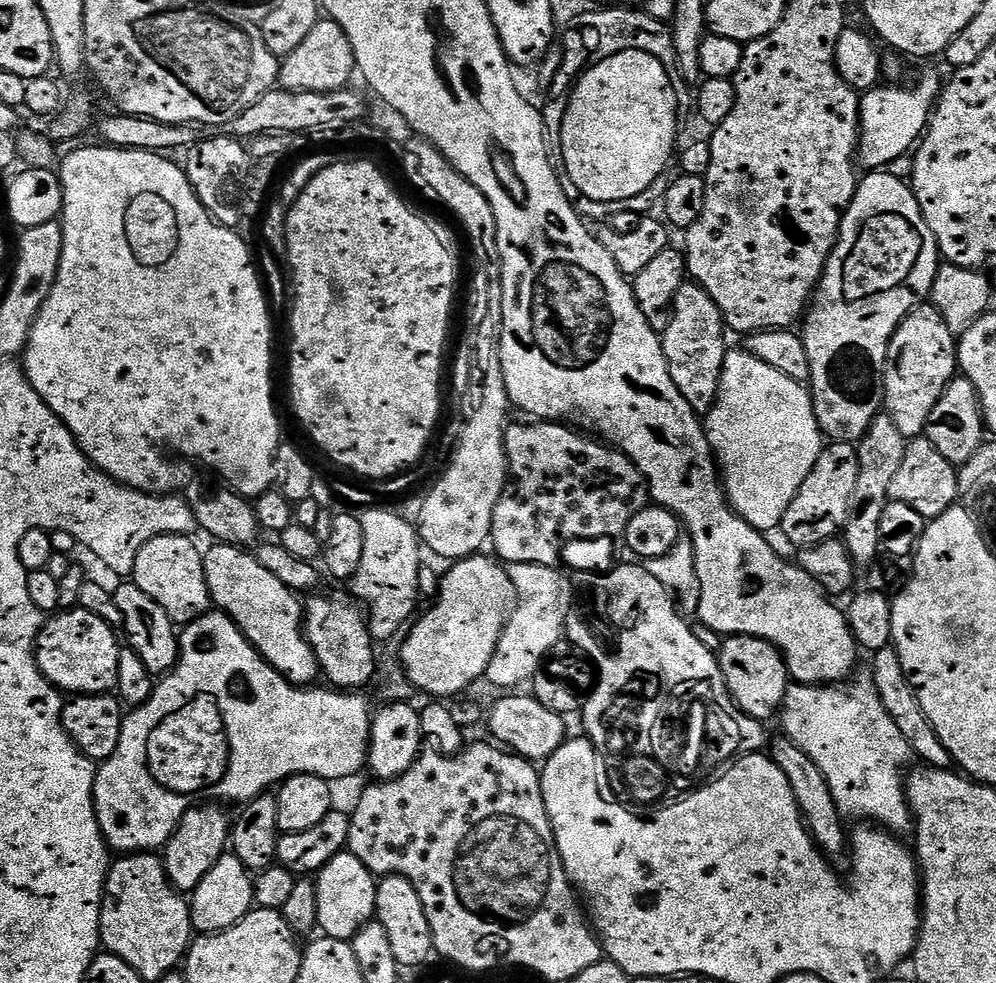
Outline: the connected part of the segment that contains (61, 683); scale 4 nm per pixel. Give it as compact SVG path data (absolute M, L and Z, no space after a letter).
M82 607L57 611L45 619L40 636L36 639L36 661L42 674L55 688L64 694L102 694L112 692L118 682L118 658L122 647L121 641L116 641L117 629L110 627L98 614L90 614L90 610Z

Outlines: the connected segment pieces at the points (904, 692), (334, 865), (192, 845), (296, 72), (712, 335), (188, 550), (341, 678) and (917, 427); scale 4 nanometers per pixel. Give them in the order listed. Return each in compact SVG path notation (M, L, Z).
M889 646L878 650L871 657L871 660L872 685L878 690L878 694L882 698L882 706L886 706L886 714L890 714L890 718L894 718L894 726L898 726L898 730L902 730L902 738L906 738L906 742L911 746L913 753L919 759L921 756L924 759L921 761L927 767L951 769L954 761L949 756L946 746L942 746L942 742L936 731L933 730L931 722L926 718L926 714L918 702L918 694L908 680L908 675L898 658L895 647Z
M345 850L330 858L314 883L318 894L318 928L323 935L351 942L358 930L375 917L377 877L366 870L366 866L362 866L352 852Z
M208 802L203 806L193 806L182 818L176 828L176 833L169 838L162 852L164 869L176 891L181 894L191 894L196 887L210 874L210 870L225 855L230 844L230 816L223 812L223 807Z
M321 18L310 30L310 34L294 50L294 54L283 57L280 66L279 87L287 88L289 92L337 92L339 88L348 88L352 72L357 71L354 50L350 46L350 38L331 18Z
M686 282L678 290L672 303L670 326L662 334L662 343L670 378L678 386L678 394L690 402L697 414L707 414L720 393L720 376L724 372L724 315L718 310L714 298L706 294L702 285Z
M159 536L142 550L134 562L131 579L166 610L166 614L177 626L187 626L203 616L210 608L208 583L204 573L204 557L201 549L196 549L195 539L187 536Z
M320 594L309 595L303 605L304 630L308 645L320 663L323 679L328 679L325 681L329 685L340 690L364 690L360 688L366 687L376 676L377 648L368 629L365 613L347 595L316 595Z
M928 302L912 309L893 334L884 367L882 408L886 415L894 418L894 426L898 426L905 438L924 435L930 410L938 406L938 398L942 398L946 386L957 375L957 343L957 337L953 336L950 326L946 326L942 314Z

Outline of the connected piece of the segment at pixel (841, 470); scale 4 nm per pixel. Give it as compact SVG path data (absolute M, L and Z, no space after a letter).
M828 442L814 462L814 470L806 474L806 482L794 494L794 502L780 520L779 531L792 544L811 546L821 544L823 540L839 537L843 533L848 517L852 515L852 506L858 486L858 454L856 444L852 442Z

